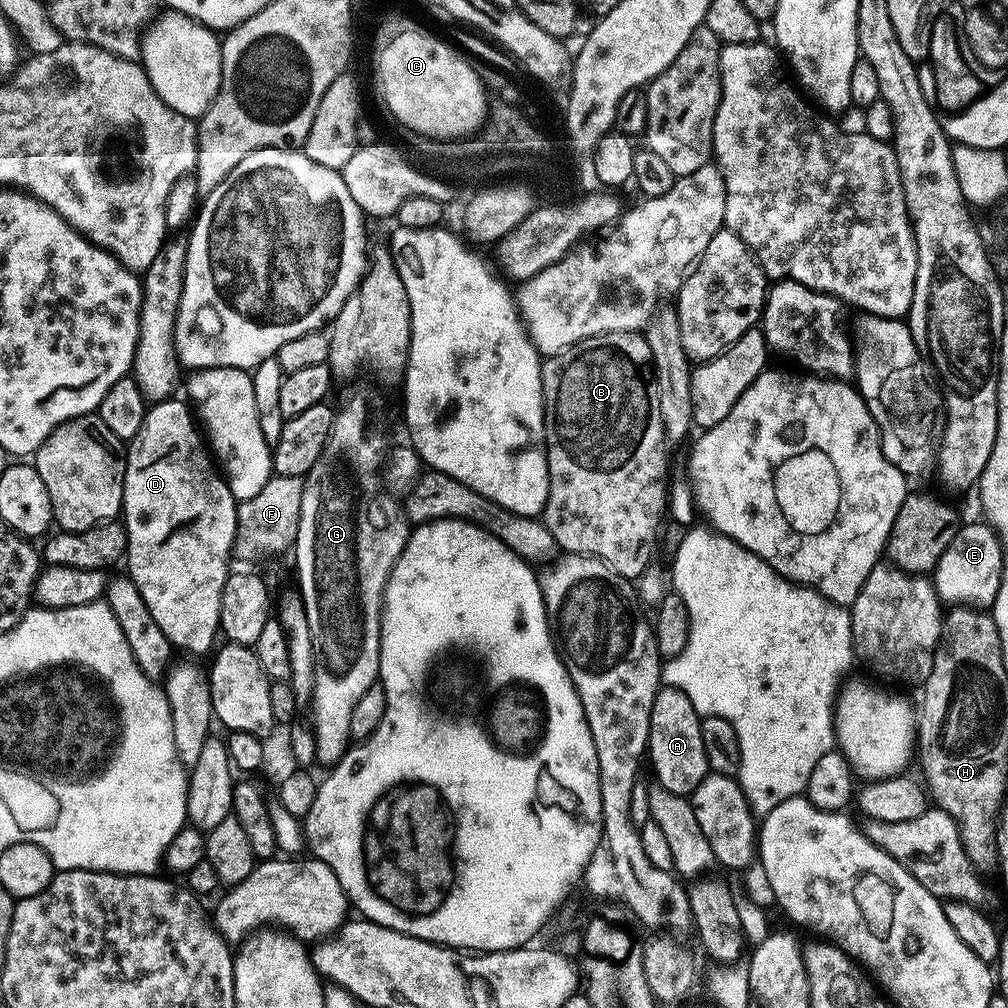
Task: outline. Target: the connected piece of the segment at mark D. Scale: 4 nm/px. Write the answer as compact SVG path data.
M169 398L153 403L144 413L143 426L140 427L138 434L130 441L126 448L126 459L124 462L124 506L122 509L122 523L125 532L128 533L128 546L126 549L128 569L126 569L126 572L134 582L138 594L142 596L142 602L146 602L146 606L150 610L154 622L158 622L159 628L162 629L162 634L166 634L166 638L172 644L173 649L180 651L181 648L184 652L210 651L209 653L211 653L213 651L212 643L215 642L216 636L218 640L218 633L220 632L222 590L224 589L224 583L228 581L230 575L227 556L231 557L233 555L236 543L236 506L238 501L232 497L232 491L228 488L227 479L221 475L217 465L214 463L213 457L206 451L206 440L202 435L201 429L194 423L193 409L187 403L184 405L182 401L176 399Z

